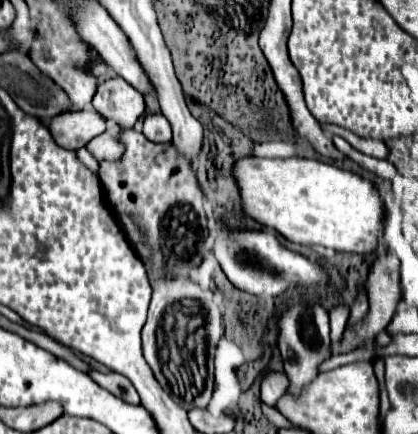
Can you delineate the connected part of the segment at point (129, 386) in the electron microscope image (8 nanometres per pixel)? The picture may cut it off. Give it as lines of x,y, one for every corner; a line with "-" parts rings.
91,371
89,373
93,381
97,381
103,389
107,389
109,393
113,393
115,397
121,397
125,403
131,405
139,405
139,395
133,389
133,383
127,381
125,375
117,375
117,373
99,373
99,371

